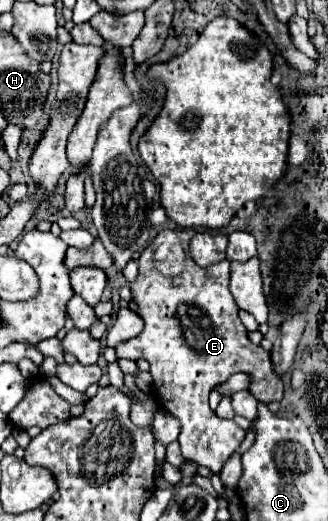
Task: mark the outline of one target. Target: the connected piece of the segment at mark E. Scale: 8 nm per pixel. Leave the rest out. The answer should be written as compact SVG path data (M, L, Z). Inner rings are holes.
M161 230L155 240L141 252L137 264L139 264L139 276L133 282L133 298L139 304L139 314L145 320L143 332L117 346L117 358L139 360L144 359L151 364L149 372L153 376L153 388L161 400L163 410L167 410L171 416L175 416L181 424L179 432L179 444L181 454L185 460L193 460L199 466L207 466L211 472L221 472L223 464L229 460L229 456L241 446L245 438L245 430L241 430L233 420L219 418L207 402L209 392L223 384L229 376L237 372L251 374L251 386L249 392L259 402L269 404L273 401L281 401L284 395L284 385L273 372L269 352L265 352L261 346L255 346L247 338L247 328L241 324L237 312L237 304L229 292L229 262L219 262L219 266L197 266L189 256L189 240L193 238L193 230Z

